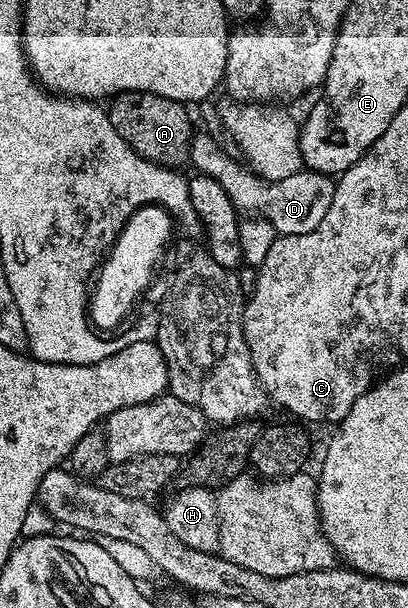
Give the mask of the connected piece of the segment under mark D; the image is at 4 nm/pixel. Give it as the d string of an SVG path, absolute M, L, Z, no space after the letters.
M207 133L199 134L195 134L190 141L189 166L194 166L193 170L197 174L212 177L212 181L216 181L220 189L228 193L235 211L268 220L278 235L312 233L312 229L320 225L324 213L328 213L328 205L332 205L335 180L331 176L319 171L303 169L292 173L292 177L267 182L237 158L234 160L221 147L222 143L217 138Z

